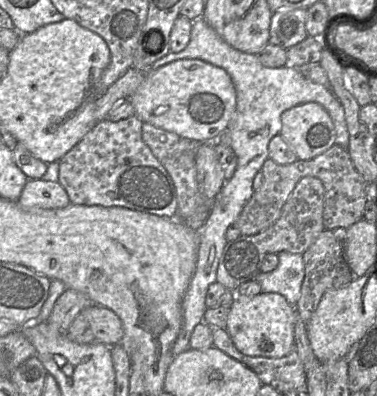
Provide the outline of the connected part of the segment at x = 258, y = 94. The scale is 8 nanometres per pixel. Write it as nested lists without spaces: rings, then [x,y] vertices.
[[[203,17],[192,21],[190,41],[182,51],[168,53],[155,61],[150,69],[156,70],[179,59],[200,59],[224,69],[230,75],[236,91],[236,109],[229,128],[232,134],[231,148],[237,156],[237,166],[233,176],[225,180],[221,191],[215,198],[209,217],[199,231],[200,242],[196,268],[182,298],[182,325],[172,345],[173,355],[190,348],[191,333],[194,327],[203,321],[206,292],[209,285],[216,281],[220,258],[228,242],[225,236],[226,230],[237,220],[254,192],[254,176],[261,170],[263,163],[268,158],[270,140],[280,133],[282,113],[299,104],[318,103],[328,112],[333,122],[335,144],[347,150],[349,145],[349,132],[344,109],[330,88],[306,79],[298,68],[291,65],[278,68],[263,66],[256,54],[241,52],[226,43]]]

